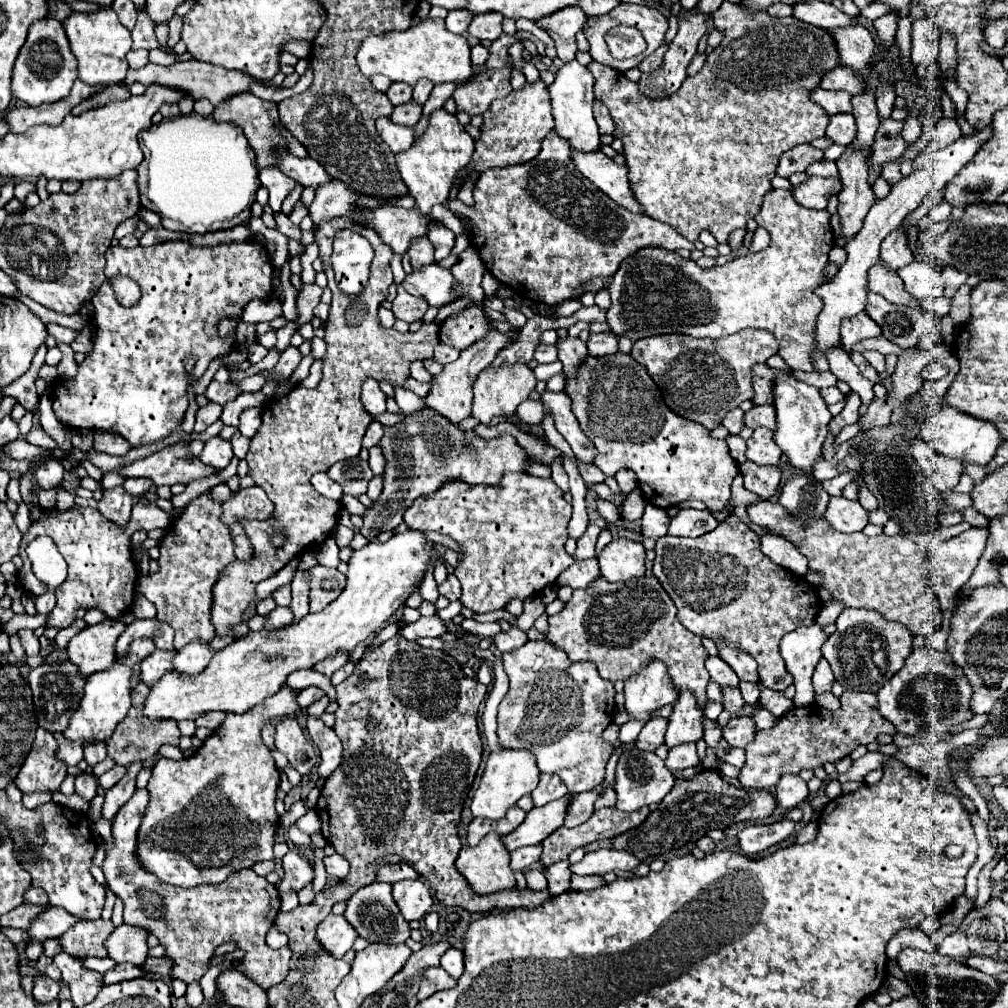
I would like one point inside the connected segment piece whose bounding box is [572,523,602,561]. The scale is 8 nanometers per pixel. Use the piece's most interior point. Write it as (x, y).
(585, 550)

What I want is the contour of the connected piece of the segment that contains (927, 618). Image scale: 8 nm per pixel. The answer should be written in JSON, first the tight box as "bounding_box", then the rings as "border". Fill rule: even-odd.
{"bounding_box":[748,501,942,635],"border":[[[760,501],[748,507],[748,519],[756,525],[768,527],[774,535],[786,537],[790,543],[794,543],[800,553],[808,559],[808,567],[812,571],[820,571],[824,575],[824,587],[832,593],[834,599],[844,601],[846,607],[866,607],[866,609],[876,609],[890,621],[900,621],[906,625],[912,635],[932,635],[936,627],[942,623],[940,607],[938,607],[938,597],[934,589],[930,589],[930,573],[926,573],[926,553],[930,551],[930,545],[934,545],[936,533],[932,535],[894,535],[888,537],[884,533],[876,537],[866,537],[864,533],[840,533],[832,529],[824,519],[810,519],[808,527],[802,527],[802,519],[796,519],[788,515],[776,501]]]}

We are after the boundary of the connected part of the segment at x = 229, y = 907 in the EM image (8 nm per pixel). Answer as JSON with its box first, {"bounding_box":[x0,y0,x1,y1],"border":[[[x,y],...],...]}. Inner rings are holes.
{"bounding_box":[102,789,292,989],"border":[[[136,789],[132,799],[118,811],[112,823],[114,847],[106,853],[102,865],[108,887],[124,901],[124,923],[146,927],[160,939],[166,947],[166,955],[174,959],[170,977],[178,977],[186,983],[198,981],[206,973],[214,949],[226,941],[236,941],[238,947],[246,951],[242,973],[262,989],[278,985],[288,973],[292,951],[288,947],[274,951],[264,939],[280,911],[280,895],[270,895],[270,885],[254,885],[252,869],[234,871],[218,885],[198,885],[194,889],[178,889],[146,873],[138,857],[134,857],[134,845],[148,801],[146,789]]]}

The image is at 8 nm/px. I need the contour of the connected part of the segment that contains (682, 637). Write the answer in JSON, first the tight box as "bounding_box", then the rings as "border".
{"bounding_box":[546,575,710,713],"border":[[[644,575],[616,583],[598,577],[586,589],[574,591],[564,609],[548,617],[548,625],[546,637],[556,647],[564,649],[572,661],[596,663],[600,675],[612,683],[634,677],[650,661],[662,661],[668,667],[676,693],[690,689],[698,701],[698,709],[704,713],[708,703],[706,685],[710,683],[704,667],[708,651],[700,637],[678,625],[676,605],[656,577]]]}

